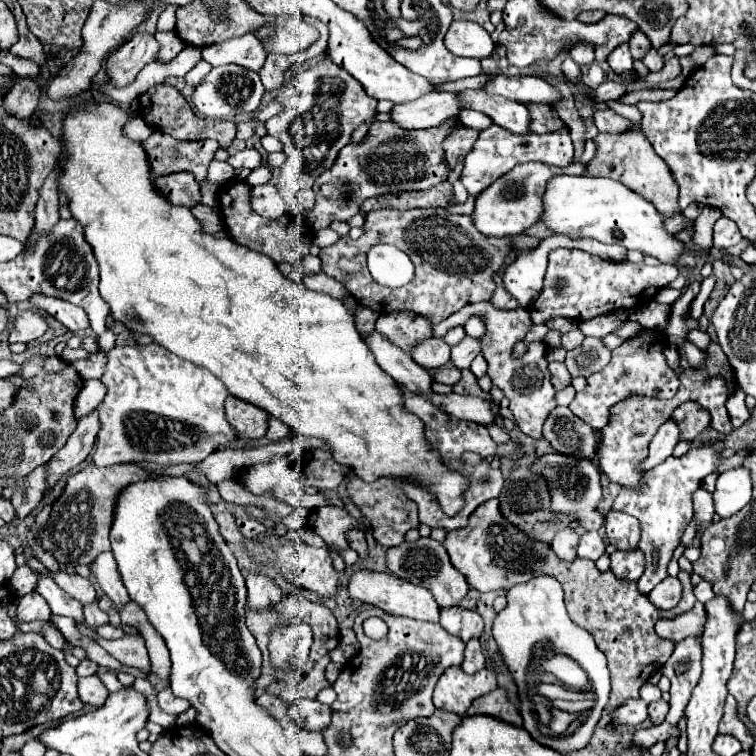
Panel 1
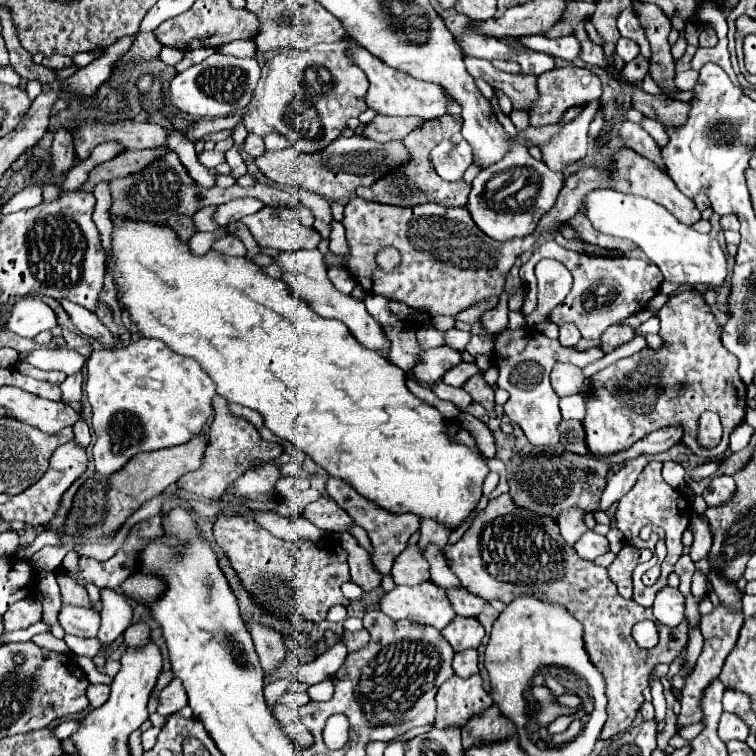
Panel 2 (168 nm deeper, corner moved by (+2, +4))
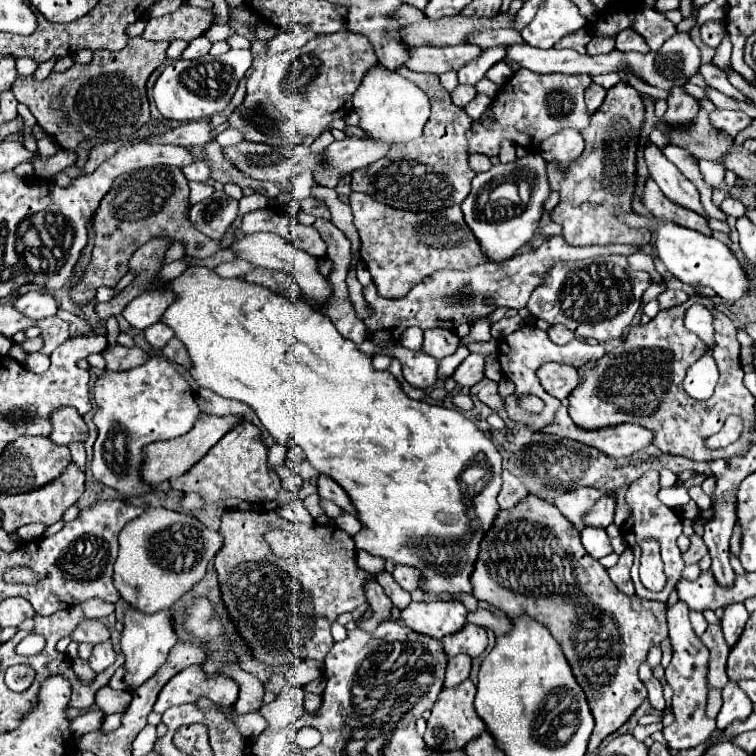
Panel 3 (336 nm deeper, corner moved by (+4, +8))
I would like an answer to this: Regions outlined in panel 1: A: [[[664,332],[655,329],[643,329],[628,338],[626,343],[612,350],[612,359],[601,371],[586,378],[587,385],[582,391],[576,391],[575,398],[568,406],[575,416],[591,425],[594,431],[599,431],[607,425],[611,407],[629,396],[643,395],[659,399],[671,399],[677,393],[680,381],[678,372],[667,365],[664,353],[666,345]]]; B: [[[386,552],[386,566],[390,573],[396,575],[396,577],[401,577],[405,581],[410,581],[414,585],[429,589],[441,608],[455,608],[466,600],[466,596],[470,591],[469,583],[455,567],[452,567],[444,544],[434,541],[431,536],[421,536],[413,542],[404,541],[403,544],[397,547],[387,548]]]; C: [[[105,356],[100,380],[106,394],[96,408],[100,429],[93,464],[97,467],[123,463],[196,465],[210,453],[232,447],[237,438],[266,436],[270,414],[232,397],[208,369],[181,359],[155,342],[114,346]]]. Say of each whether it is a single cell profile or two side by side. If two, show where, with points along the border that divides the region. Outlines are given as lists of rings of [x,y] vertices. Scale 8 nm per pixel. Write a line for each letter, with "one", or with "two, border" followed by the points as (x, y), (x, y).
A: one
B: one
C: two, border (229, 395), (223, 403), (224, 419), (235, 431), (237, 437)

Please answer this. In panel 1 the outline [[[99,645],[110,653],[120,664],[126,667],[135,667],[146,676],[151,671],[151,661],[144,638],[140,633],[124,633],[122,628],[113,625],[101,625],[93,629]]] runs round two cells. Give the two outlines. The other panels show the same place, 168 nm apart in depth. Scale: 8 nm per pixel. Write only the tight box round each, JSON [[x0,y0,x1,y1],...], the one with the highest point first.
[[92,623,124,640],[97,633,151,676]]

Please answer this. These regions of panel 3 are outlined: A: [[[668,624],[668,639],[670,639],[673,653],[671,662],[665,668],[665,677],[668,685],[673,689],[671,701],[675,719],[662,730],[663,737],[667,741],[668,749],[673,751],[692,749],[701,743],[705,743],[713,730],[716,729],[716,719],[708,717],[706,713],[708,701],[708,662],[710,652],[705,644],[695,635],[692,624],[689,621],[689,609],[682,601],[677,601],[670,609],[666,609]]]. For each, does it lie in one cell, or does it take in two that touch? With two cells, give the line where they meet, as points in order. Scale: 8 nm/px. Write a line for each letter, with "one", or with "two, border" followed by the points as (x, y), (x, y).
A: one

